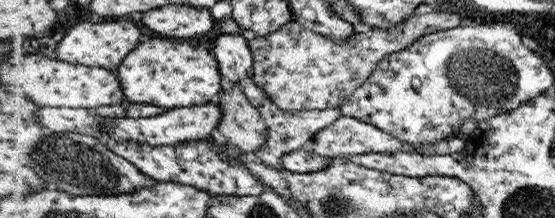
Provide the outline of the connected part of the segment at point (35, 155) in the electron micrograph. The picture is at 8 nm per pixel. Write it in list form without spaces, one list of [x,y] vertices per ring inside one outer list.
[[[49,132],[43,137],[42,142],[18,151],[16,156],[23,161],[31,161],[38,165],[44,171],[48,188],[52,191],[105,196],[135,192],[158,183],[156,178],[145,174],[130,160],[107,148],[99,137],[79,133]]]

